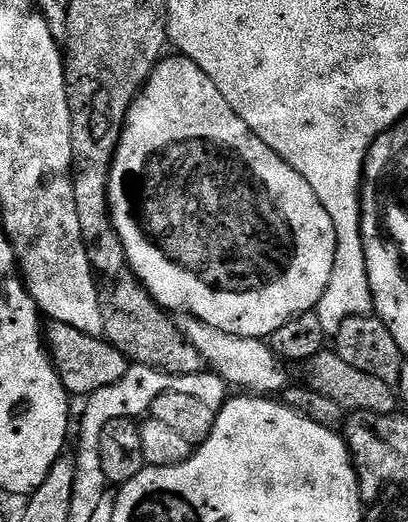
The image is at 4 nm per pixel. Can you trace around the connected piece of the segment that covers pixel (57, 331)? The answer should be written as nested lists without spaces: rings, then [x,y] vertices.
[[[48,322],[45,342],[51,353],[51,362],[55,364],[63,387],[71,397],[86,397],[97,393],[97,389],[105,389],[105,385],[113,385],[113,381],[121,381],[129,366],[129,360],[113,344],[100,336],[81,333],[81,329],[73,329],[73,325]]]

